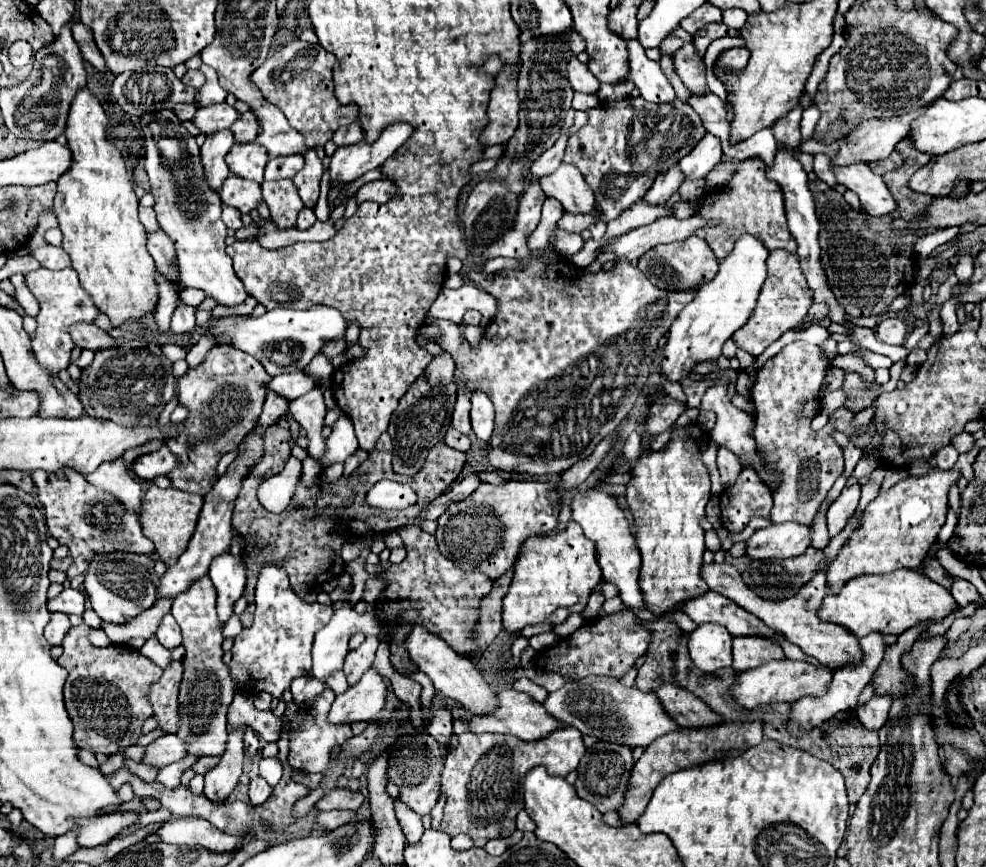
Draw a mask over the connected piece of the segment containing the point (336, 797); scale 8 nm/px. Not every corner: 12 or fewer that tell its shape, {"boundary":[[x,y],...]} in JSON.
{"boundary":[[328,791],[316,807],[358,809],[364,803],[360,791]]}

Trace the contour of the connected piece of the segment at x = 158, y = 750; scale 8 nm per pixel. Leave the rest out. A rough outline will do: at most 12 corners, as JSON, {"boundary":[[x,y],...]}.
{"boundary":[[164,735],[146,747],[142,763],[164,767],[188,755],[186,741]]}

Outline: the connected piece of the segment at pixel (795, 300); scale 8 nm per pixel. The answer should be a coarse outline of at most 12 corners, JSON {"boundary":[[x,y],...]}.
{"boundary":[[772,251],[758,305],[732,335],[758,357],[812,301],[798,255]]}

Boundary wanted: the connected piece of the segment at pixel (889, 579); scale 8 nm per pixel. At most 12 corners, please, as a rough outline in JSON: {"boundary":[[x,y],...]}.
{"boundary":[[914,569],[860,575],[818,615],[860,639],[942,623],[956,603]]}

